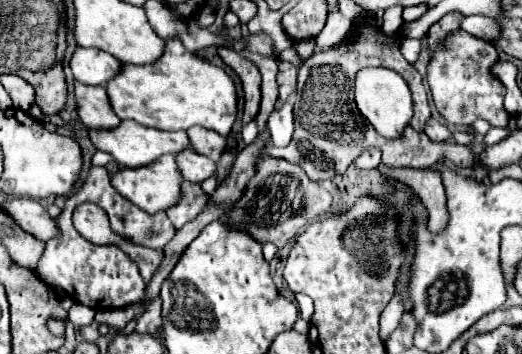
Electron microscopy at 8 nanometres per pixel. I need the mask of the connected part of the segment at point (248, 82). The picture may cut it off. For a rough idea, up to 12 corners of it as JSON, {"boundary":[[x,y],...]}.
{"boundary":[[228,46],[220,58],[240,76],[246,94],[242,122],[260,108],[260,70]]}

